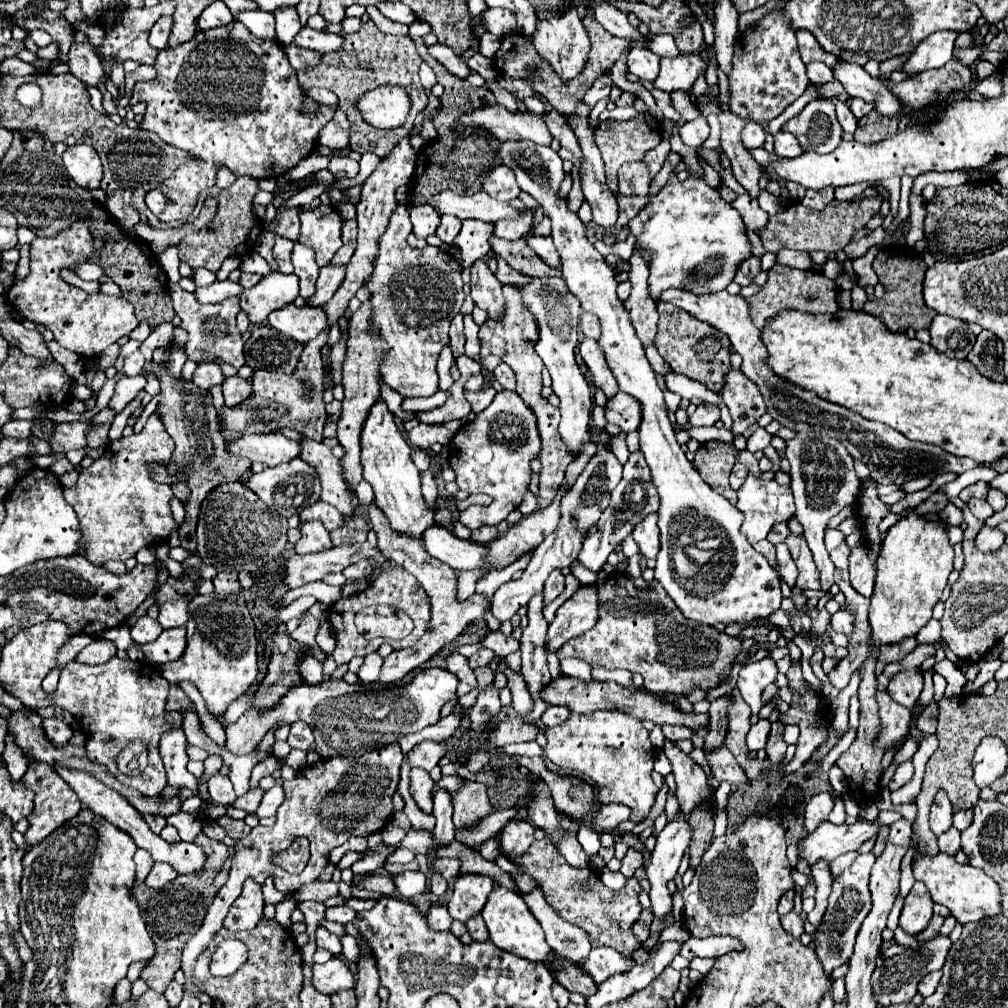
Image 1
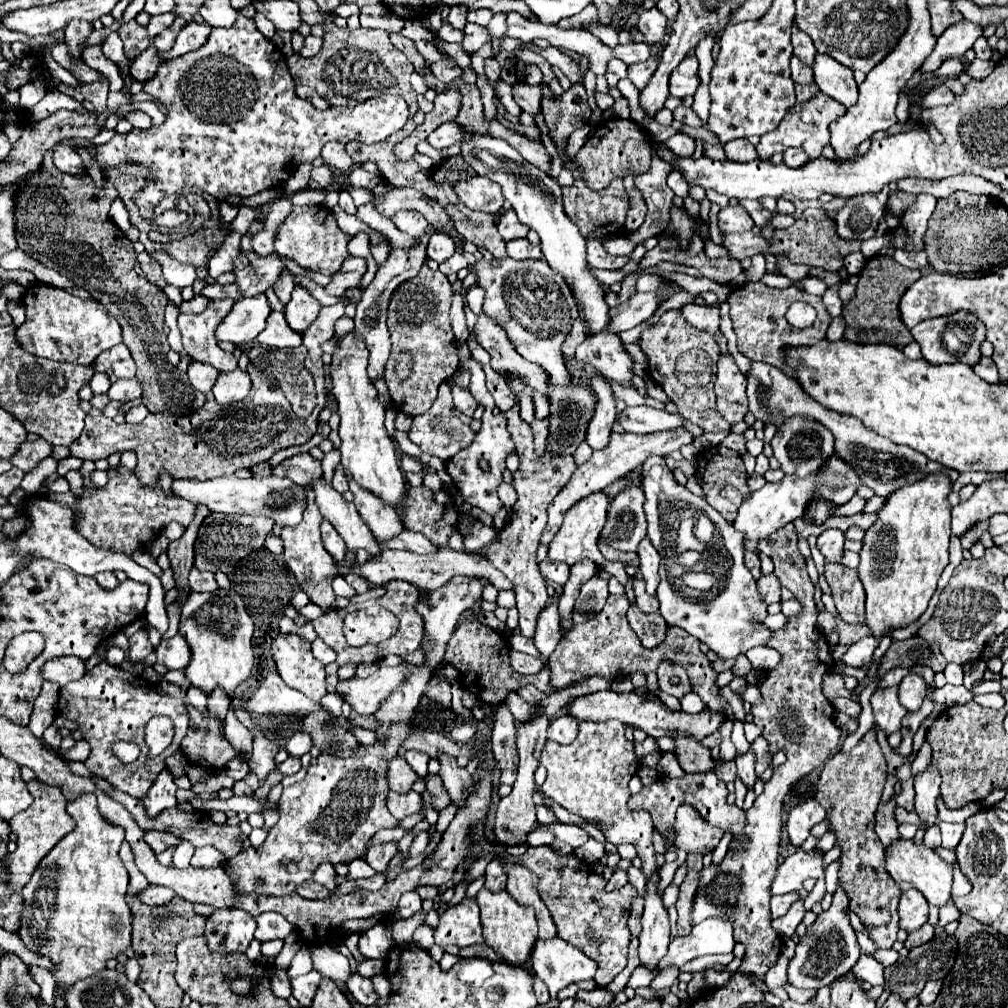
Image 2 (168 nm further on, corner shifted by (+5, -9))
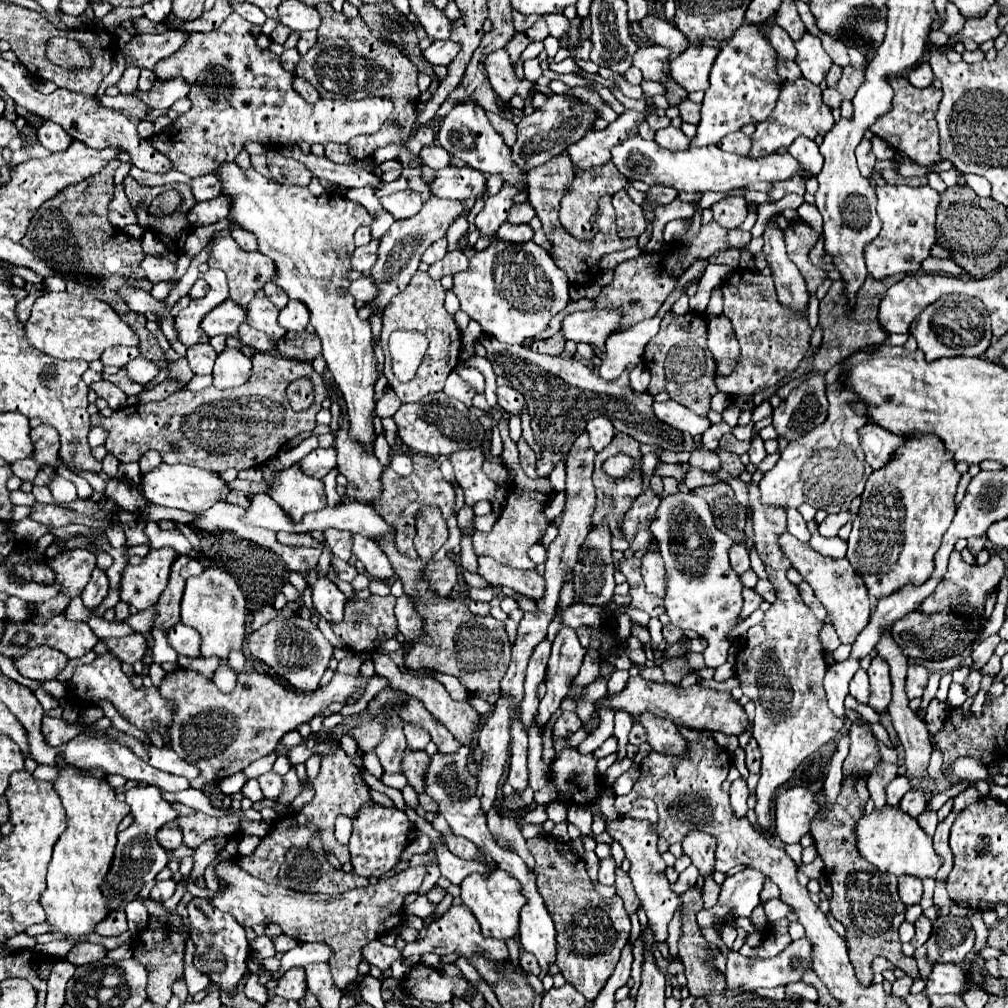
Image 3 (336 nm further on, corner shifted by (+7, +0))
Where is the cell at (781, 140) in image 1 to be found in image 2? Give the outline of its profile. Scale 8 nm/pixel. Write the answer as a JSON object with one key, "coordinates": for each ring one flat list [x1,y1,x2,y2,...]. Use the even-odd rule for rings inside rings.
{"coordinates":[[789,149,789,151,783,153,783,157,785,157,785,163,789,167,803,167,809,161,805,151,801,151,801,149]]}

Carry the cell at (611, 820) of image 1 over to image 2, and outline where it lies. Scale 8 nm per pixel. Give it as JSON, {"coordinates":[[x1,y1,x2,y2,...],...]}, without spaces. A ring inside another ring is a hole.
{"coordinates":[[557,825,553,831,555,831,557,839,561,839,573,847,581,847,589,839,589,835,575,825]]}

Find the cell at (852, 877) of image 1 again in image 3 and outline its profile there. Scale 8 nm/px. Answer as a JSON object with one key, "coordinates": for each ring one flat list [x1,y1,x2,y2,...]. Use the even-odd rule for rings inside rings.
{"coordinates":[[807,936,801,940,793,940,781,954,775,958,743,958,739,952,731,950,727,968,725,968,725,978,729,988,739,988,743,992,751,992,755,988,775,988,775,986,787,986,791,982,799,982,803,972,811,968,811,942,807,942]]}

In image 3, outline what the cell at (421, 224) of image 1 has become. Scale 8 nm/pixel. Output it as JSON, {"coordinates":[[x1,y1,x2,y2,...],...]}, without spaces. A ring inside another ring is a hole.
{"coordinates":[[405,190,405,192,395,192,391,196,383,196,381,198,383,208,395,218,395,220,403,220,403,218,411,218,413,214,417,214,423,206,419,194]]}

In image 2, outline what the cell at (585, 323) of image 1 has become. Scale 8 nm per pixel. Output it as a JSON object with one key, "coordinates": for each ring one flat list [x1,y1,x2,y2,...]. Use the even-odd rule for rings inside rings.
{"coordinates":[[577,319,577,321,571,325,571,329,569,329,569,333,567,333,565,341,563,341,563,347,561,347,563,357,573,357,577,345,579,345,581,341,585,341,585,331,583,331,583,321]]}

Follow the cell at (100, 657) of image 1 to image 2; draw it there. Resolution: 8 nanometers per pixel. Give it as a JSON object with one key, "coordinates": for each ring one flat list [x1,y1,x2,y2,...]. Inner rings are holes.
{"coordinates":[[73,657,49,659,41,669,43,681,57,683,59,687,65,687,69,681,81,679,81,675,85,675,85,663,81,663,81,659,73,659]]}

